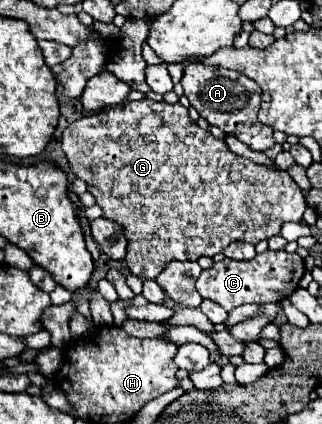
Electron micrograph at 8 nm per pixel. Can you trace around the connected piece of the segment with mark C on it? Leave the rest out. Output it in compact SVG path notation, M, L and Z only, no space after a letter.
M266 250L246 262L224 258L222 262L216 262L212 268L202 270L200 278L196 280L196 290L202 298L214 300L226 312L230 312L242 304L264 304L284 300L298 288L298 282L304 276L304 272L304 260L296 252L288 254L286 250Z

